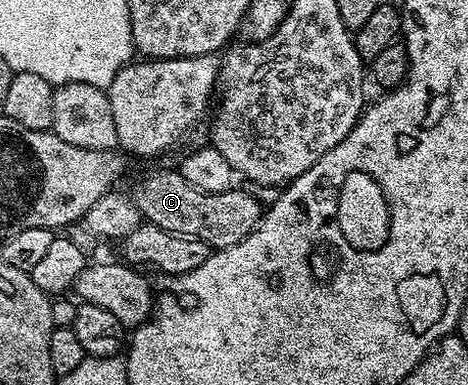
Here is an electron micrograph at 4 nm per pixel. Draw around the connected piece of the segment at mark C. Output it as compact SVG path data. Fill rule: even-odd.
M177 169L170 171L154 171L146 175L132 190L132 198L143 220L173 235L187 235L208 244L212 249L221 249L236 245L240 240L254 231L256 224L262 220L263 204L258 204L246 191L198 191L192 186Z

